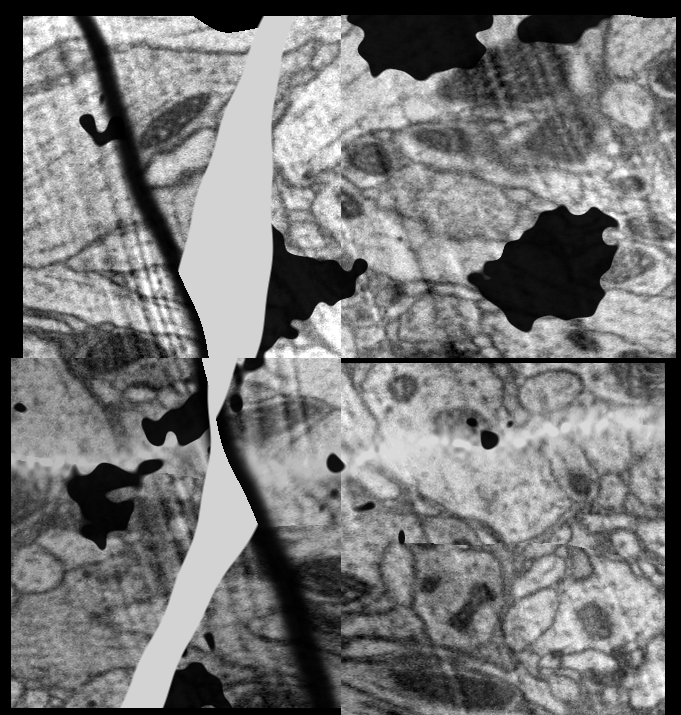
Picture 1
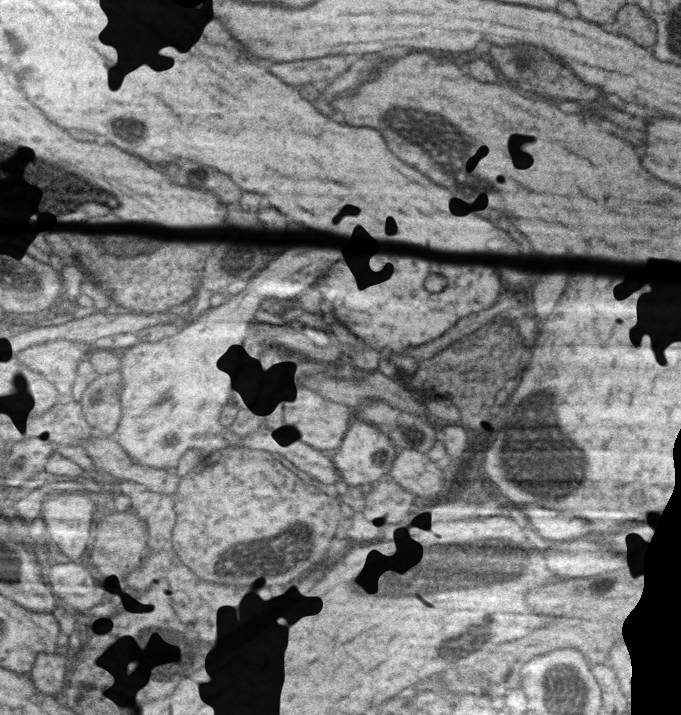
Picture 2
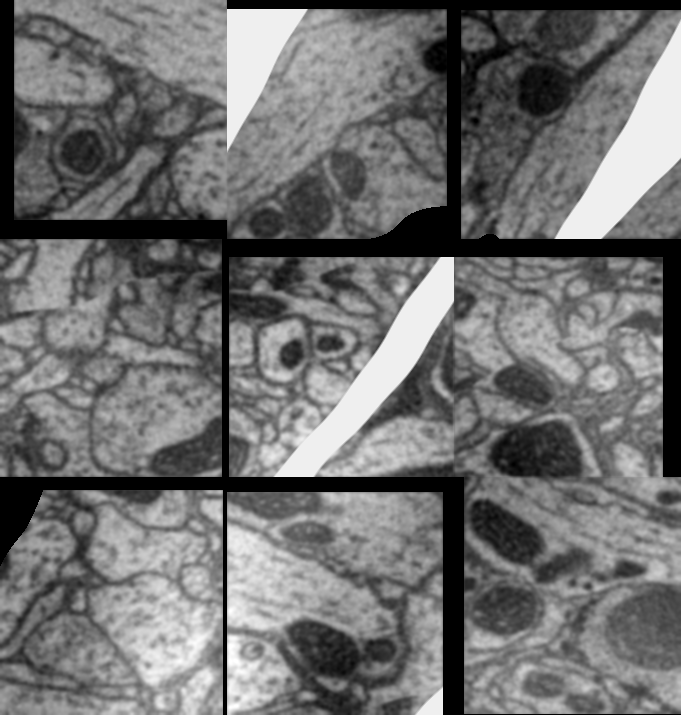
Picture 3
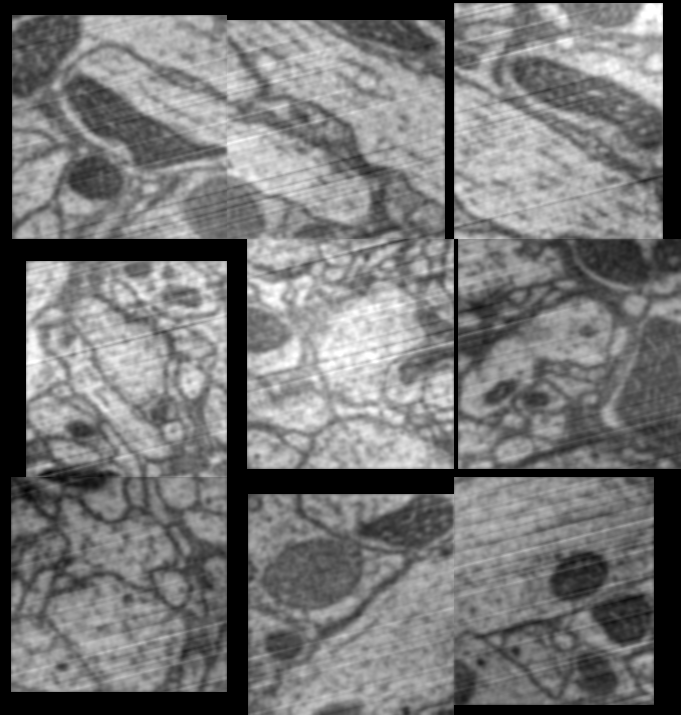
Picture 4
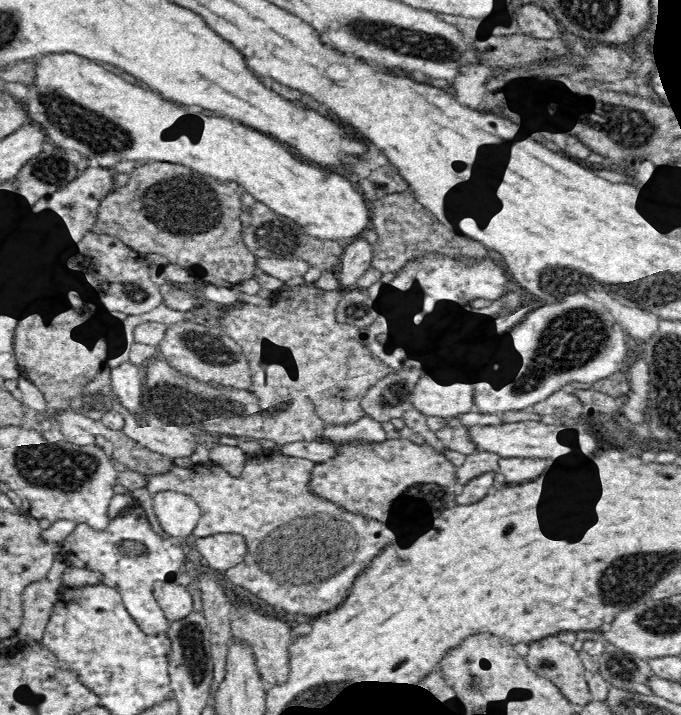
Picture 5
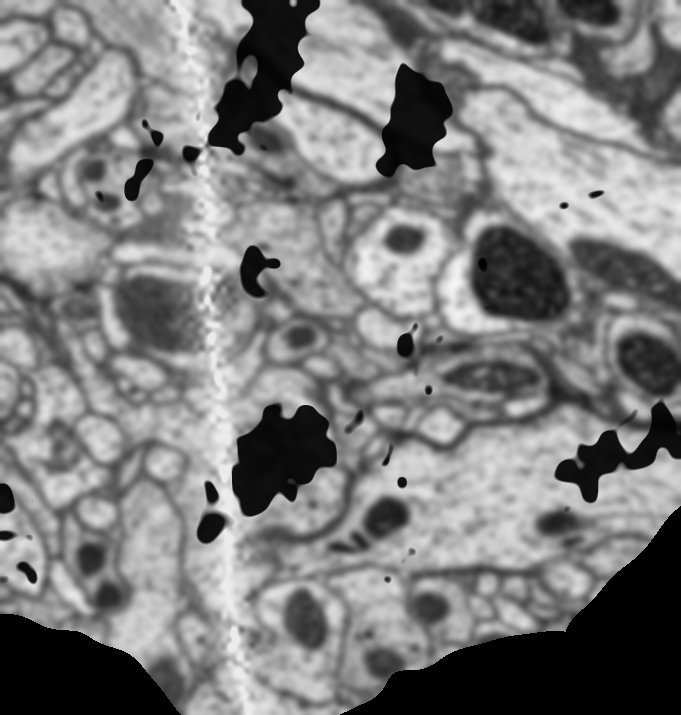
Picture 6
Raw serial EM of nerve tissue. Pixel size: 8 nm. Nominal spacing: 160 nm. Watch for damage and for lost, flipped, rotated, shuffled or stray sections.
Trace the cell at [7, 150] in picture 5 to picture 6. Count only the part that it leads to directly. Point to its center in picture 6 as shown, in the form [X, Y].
[70, 25]

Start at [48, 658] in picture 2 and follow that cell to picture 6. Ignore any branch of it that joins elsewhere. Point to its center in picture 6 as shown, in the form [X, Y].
[97, 514]

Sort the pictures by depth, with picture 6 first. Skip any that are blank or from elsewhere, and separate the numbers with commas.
6, 5, 4, 3, 2, 1

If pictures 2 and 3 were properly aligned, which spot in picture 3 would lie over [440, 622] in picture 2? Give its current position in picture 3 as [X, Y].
[380, 56]

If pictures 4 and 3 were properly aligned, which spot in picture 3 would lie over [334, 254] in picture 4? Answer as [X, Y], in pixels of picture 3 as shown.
[71, 190]

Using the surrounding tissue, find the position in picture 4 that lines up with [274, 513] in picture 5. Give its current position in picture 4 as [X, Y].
[287, 532]

